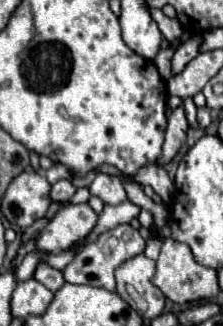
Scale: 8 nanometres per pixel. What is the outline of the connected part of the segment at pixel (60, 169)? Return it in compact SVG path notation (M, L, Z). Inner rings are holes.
M53 164L47 172L45 172L45 176L47 176L47 180L49 180L49 184L55 184L57 180L73 180L75 178L75 174L69 170L69 168L65 168L63 164Z

